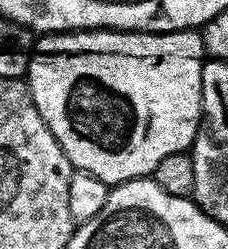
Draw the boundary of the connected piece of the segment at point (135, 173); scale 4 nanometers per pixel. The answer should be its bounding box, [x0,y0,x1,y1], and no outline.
[26,30,206,186]

